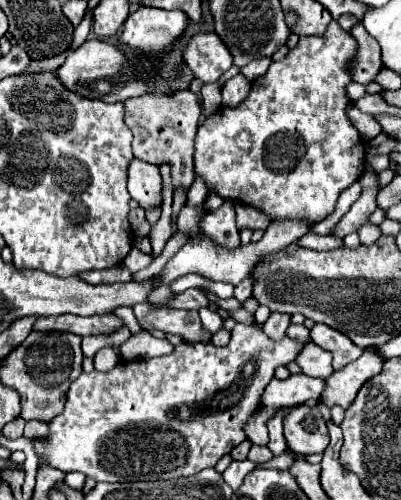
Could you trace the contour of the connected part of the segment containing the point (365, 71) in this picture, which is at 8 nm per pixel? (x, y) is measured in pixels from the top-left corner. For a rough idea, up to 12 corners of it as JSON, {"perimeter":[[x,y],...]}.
{"perimeter":[[362,24],[350,30],[360,42],[356,82],[370,84],[382,70],[380,48]]}

